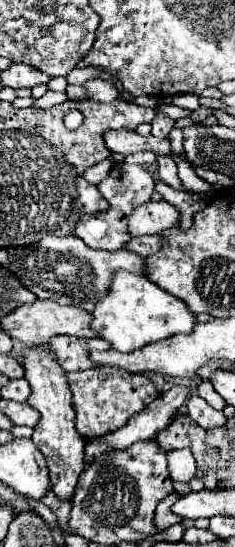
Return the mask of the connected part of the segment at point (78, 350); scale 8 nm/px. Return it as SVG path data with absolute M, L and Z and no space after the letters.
M58 335L58 337L50 339L50 349L56 353L62 369L68 373L68 371L90 369L92 363L88 361L88 349L106 351L106 349L110 349L110 345L98 337L82 339L82 337Z

